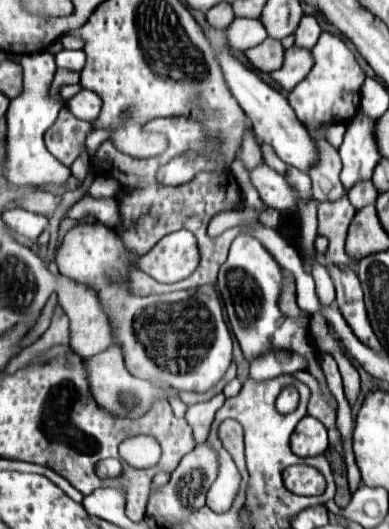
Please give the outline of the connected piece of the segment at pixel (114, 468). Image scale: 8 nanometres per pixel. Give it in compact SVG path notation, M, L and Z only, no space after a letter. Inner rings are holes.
M105 458L97 464L97 476L99 478L121 478L123 468L117 458Z

